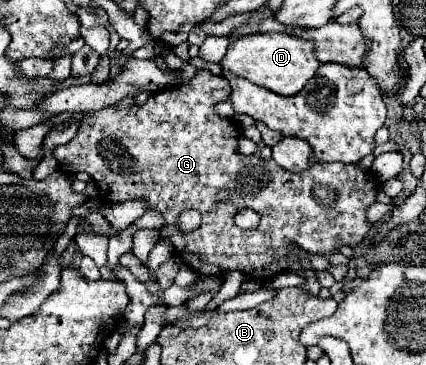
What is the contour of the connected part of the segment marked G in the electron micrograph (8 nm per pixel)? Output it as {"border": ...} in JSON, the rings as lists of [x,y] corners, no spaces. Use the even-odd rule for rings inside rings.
{"border":[[[199,70],[195,78],[185,82],[183,86],[175,86],[175,90],[161,90],[147,98],[143,106],[125,106],[125,108],[103,108],[93,115],[87,115],[81,122],[77,136],[65,146],[57,146],[53,156],[59,162],[59,168],[69,174],[87,172],[99,186],[99,196],[109,204],[121,204],[127,200],[141,198],[149,210],[163,214],[167,226],[161,228],[161,236],[157,242],[171,242],[179,258],[197,274],[227,274],[231,270],[239,270],[249,278],[257,278],[261,282],[273,278],[275,274],[291,270],[297,262],[301,264],[305,284],[299,286],[311,296],[317,296],[321,284],[315,276],[309,256],[329,256],[341,250],[341,246],[357,246],[365,240],[371,230],[371,222],[367,220],[367,210],[377,202],[377,192],[381,182],[375,178],[371,170],[363,170],[357,164],[315,164],[303,172],[289,172],[279,168],[279,164],[269,164],[261,156],[243,156],[237,152],[237,140],[241,136],[241,128],[237,122],[229,118],[221,118],[215,112],[215,104],[227,100],[231,94],[231,86],[223,76],[213,76],[207,70]],[[315,182],[325,182],[335,186],[337,202],[331,208],[325,208],[315,202],[311,196],[311,186]],[[227,190],[227,200],[217,200],[217,192]],[[187,208],[195,208],[201,212],[201,226],[195,232],[183,234],[173,224],[179,214]],[[243,208],[251,208],[261,216],[259,228],[241,230],[235,224],[235,214]],[[289,244],[301,248],[301,252],[289,250]]]}

